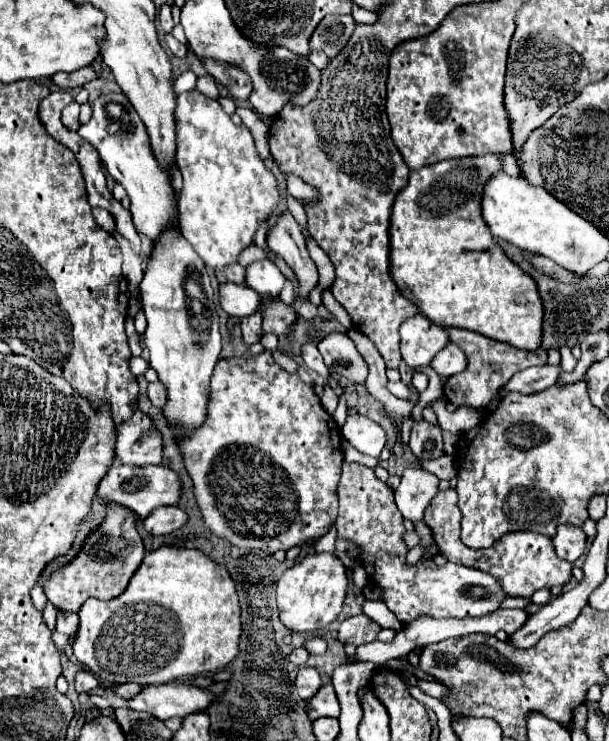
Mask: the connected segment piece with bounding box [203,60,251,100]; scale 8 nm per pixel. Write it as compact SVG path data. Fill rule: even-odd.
M205 60L203 62L207 72L223 86L229 90L229 94L235 98L235 100L247 100L249 94L251 94L251 82L249 82L249 76L235 68L235 66L229 66L229 64L219 64L215 60Z

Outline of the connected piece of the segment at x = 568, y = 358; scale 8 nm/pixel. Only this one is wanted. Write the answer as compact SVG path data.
M568 346L560 349L561 362L560 362L560 372L570 373L574 370L577 364L577 360L574 358L571 349Z

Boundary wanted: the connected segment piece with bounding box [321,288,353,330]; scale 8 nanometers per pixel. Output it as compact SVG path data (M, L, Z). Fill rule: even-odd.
M325 288L323 290L323 294L321 294L321 300L323 300L323 306L341 322L341 326L343 328L351 328L353 326L353 322L351 322L351 316L347 314L347 310L333 298L333 294L331 294L331 288Z

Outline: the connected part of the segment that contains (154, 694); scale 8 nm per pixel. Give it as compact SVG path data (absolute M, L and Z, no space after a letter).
M161 684L161 686L145 686L137 696L127 700L127 706L131 710L149 712L151 716L159 720L167 720L173 716L185 718L191 712L207 710L207 706L213 702L213 694L191 688L185 684Z

